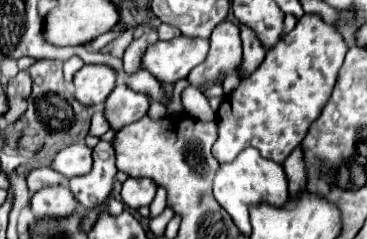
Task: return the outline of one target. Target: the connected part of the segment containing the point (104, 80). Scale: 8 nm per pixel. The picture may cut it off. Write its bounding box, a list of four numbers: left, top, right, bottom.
[74,64,116,106]

